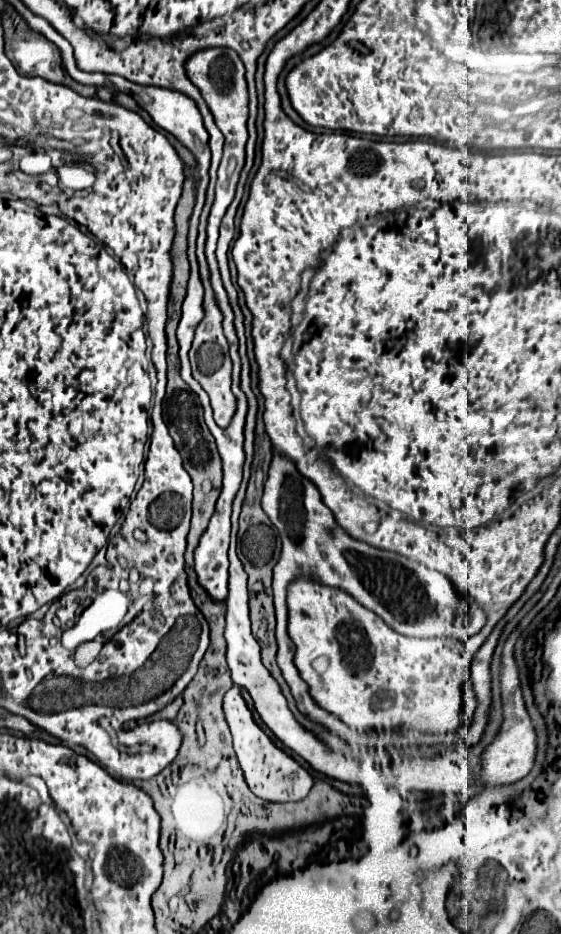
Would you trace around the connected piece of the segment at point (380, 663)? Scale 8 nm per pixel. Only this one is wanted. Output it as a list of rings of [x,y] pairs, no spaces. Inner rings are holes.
[[[295,578],[287,588],[289,606],[289,636],[297,646],[295,664],[301,678],[309,684],[313,700],[331,710],[343,722],[357,730],[371,728],[397,728],[409,726],[423,732],[451,732],[439,730],[439,726],[459,726],[461,710],[465,708],[467,720],[475,710],[475,696],[467,690],[467,702],[463,700],[463,682],[469,676],[469,662],[475,652],[463,646],[461,652],[453,650],[447,638],[409,638],[391,630],[373,610],[361,606],[351,594],[325,586],[313,578]]]

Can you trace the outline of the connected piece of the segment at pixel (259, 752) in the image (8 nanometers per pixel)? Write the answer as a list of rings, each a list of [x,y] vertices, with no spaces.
[[[233,686],[225,694],[223,710],[225,710],[227,724],[231,728],[231,734],[233,734],[235,754],[239,758],[241,770],[245,774],[245,780],[247,780],[251,792],[255,796],[263,798],[263,800],[269,800],[269,802],[297,802],[297,800],[303,800],[313,786],[311,774],[301,764],[297,764],[291,756],[287,756],[283,750],[279,750],[271,742],[271,738],[255,724],[253,714],[247,708],[245,700],[241,698],[237,686]]]

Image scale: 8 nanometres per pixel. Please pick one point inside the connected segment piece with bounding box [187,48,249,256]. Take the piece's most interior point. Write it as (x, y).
(219, 73)

